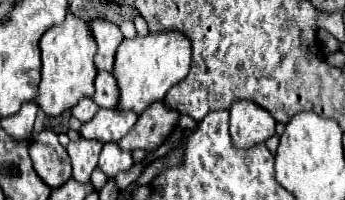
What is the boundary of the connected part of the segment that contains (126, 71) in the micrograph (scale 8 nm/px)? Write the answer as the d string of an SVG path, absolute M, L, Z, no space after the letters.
M164 30L160 34L146 34L124 38L116 52L116 62L112 74L118 78L120 86L120 102L118 110L134 110L142 114L150 104L162 100L166 92L176 86L190 70L192 62L192 46L190 40L178 30Z

